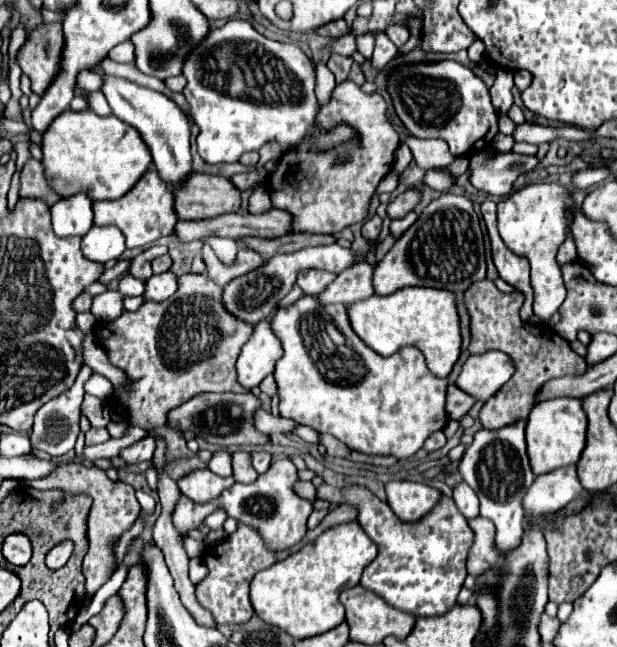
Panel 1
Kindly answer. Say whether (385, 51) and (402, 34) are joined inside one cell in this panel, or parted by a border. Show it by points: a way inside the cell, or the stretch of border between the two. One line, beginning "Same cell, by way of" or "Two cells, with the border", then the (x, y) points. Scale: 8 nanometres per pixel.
Two cells, with the border (385, 32), (385, 34), (387, 34), (390, 40), (392, 40), (392, 42), (394, 42), (395, 46), (398, 48)

